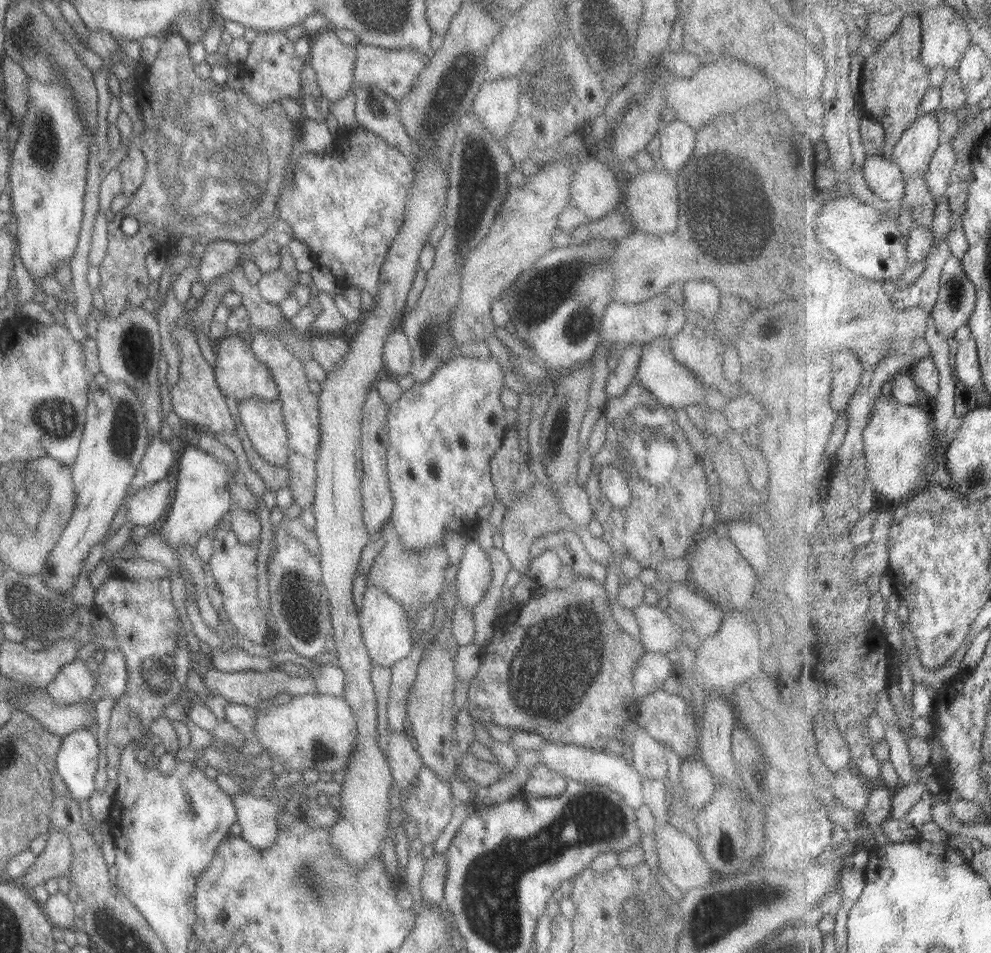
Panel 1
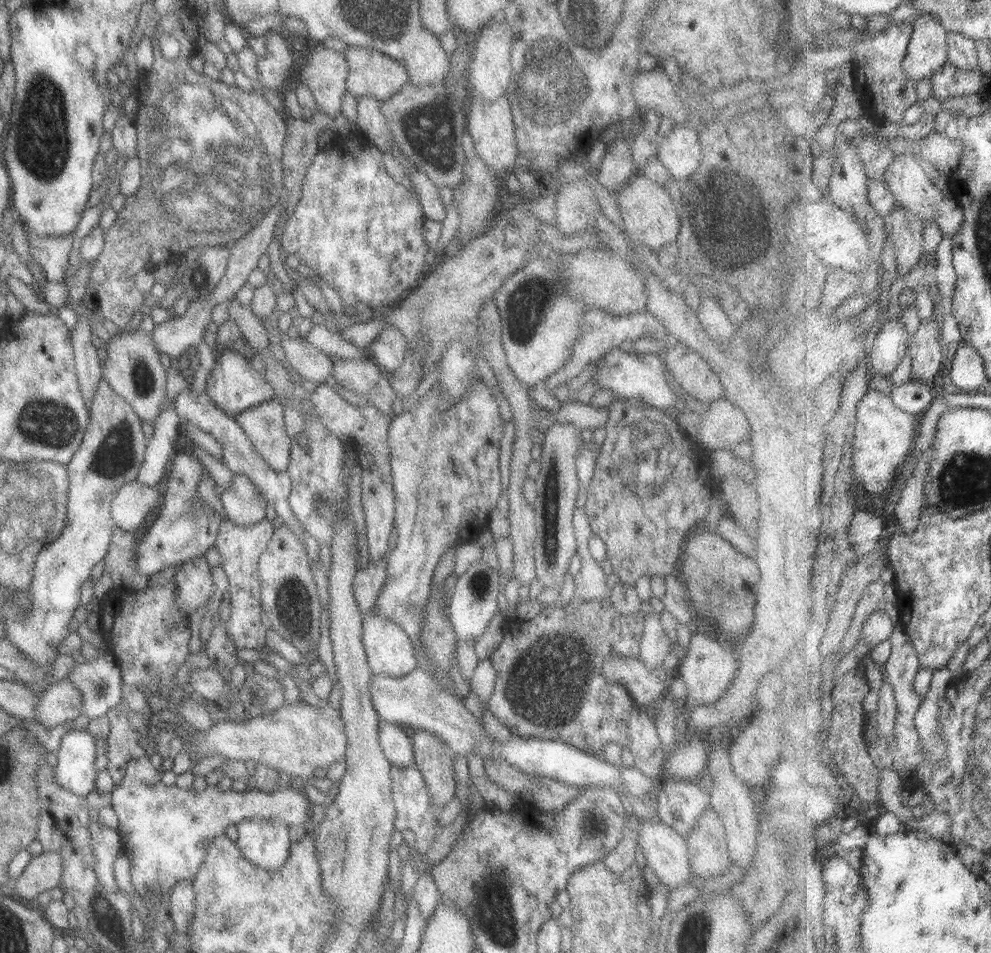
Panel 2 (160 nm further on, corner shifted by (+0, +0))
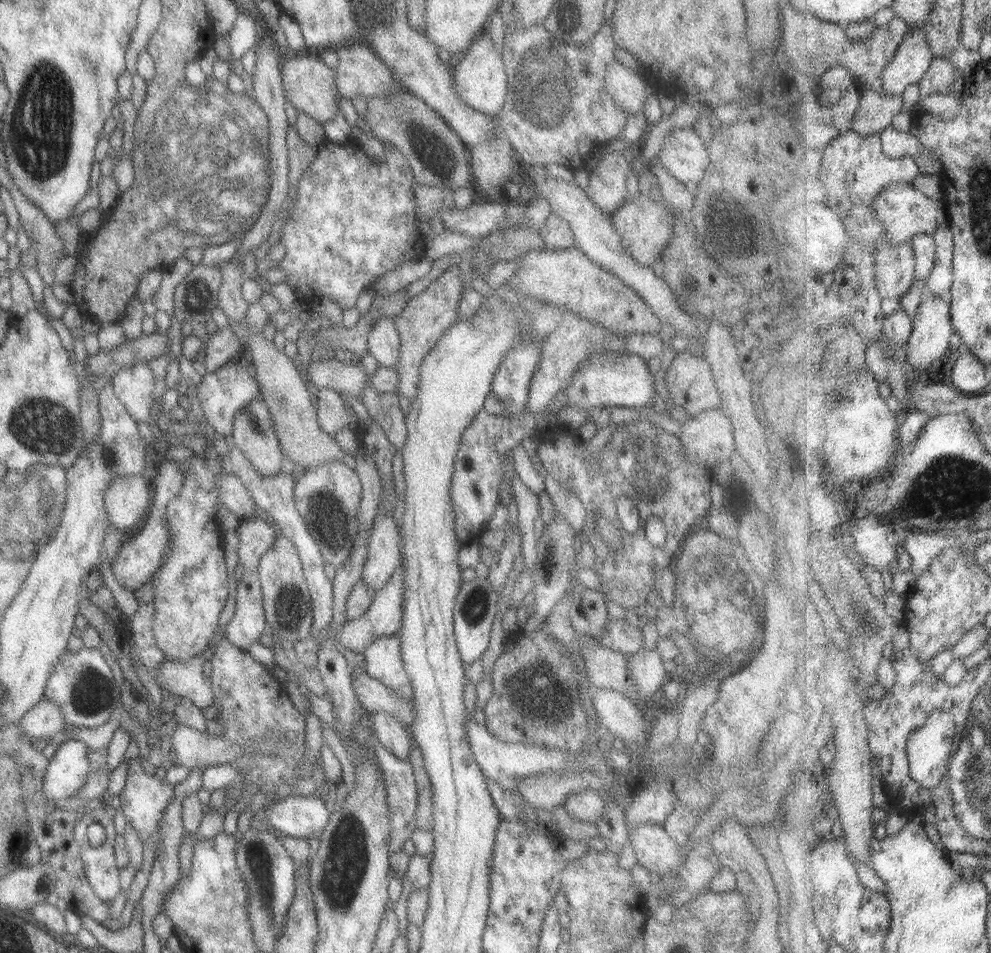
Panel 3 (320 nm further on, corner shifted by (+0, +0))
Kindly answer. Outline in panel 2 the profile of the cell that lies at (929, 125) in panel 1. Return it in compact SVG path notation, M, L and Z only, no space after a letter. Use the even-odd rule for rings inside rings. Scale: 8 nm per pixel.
M909 152L905 153L905 155L897 156L897 159L893 161L893 164L887 168L887 173L884 175L883 180L887 183L889 191L892 191L899 199L903 200L899 203L903 206L903 208L911 211L910 217L912 217L912 214L915 215L913 220L916 220L921 216L925 216L927 221L935 221L935 223L939 225L939 229L941 229L945 237L953 238L961 231L961 226L964 224L963 208L960 202L955 198L952 198L948 191L943 192L937 190L936 185L931 183L932 175L930 166L928 166L925 162L921 162L918 154Z

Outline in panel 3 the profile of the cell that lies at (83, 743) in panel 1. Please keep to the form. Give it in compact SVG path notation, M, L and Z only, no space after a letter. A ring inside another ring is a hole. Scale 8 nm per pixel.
M66 740L56 747L43 776L45 800L60 803L82 788L89 770L87 750L82 742L76 740Z

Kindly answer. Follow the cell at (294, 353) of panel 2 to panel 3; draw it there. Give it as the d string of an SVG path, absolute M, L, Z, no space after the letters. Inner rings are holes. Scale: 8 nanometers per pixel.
M335 357L310 362L305 367L307 378L313 382L315 389L328 388L359 400L369 377L359 362L341 362Z

